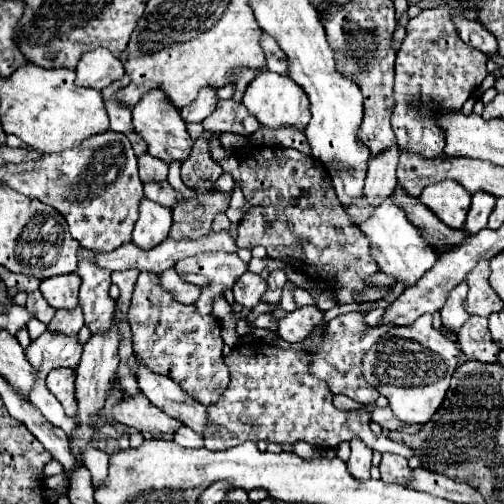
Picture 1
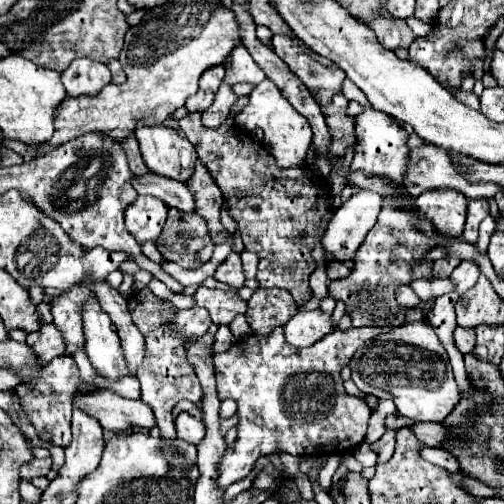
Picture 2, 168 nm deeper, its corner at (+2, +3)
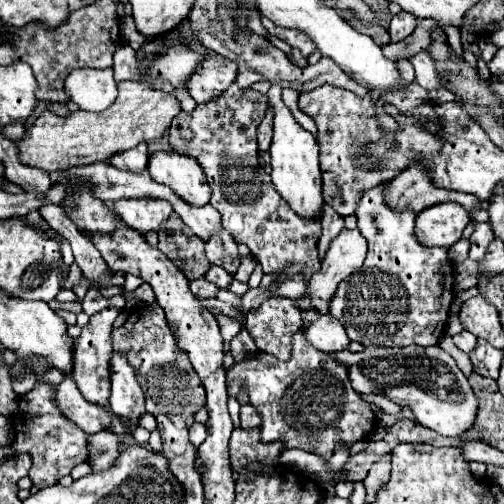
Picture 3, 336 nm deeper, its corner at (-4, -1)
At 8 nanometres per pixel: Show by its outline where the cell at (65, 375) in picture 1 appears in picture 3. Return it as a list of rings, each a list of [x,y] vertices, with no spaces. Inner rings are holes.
[[[49,382],[35,384],[33,390],[19,398],[19,408],[11,418],[11,424],[15,428],[13,452],[29,452],[33,456],[29,478],[37,488],[57,484],[59,478],[69,474],[75,464],[87,460],[87,434],[69,418],[65,418],[53,400],[45,400],[55,398],[55,388],[57,386]]]

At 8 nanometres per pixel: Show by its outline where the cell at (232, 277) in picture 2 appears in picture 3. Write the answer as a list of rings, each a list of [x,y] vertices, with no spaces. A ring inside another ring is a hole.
[[[211,266],[211,272],[207,272],[207,280],[213,282],[217,288],[227,288],[233,282],[233,274],[225,272],[219,266]]]

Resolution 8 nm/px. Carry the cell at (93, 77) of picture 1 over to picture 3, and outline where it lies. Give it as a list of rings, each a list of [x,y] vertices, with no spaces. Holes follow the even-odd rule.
[[[77,68],[65,78],[65,94],[81,110],[101,112],[115,102],[117,82],[113,80],[113,70]]]

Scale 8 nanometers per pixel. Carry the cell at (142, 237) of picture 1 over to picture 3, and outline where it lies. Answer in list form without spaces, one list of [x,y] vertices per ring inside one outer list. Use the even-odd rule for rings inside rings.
[[[119,200],[115,204],[119,208],[119,218],[129,226],[135,228],[139,234],[157,232],[163,222],[171,216],[173,208],[165,200]]]

